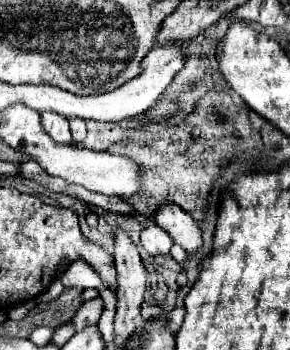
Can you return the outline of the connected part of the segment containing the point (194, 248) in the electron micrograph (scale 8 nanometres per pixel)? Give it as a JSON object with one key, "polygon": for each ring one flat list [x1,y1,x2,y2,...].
{"polygon":[[172,203,164,205,164,209,160,209,154,215,154,219,170,235,170,239,182,249,186,249,190,255,196,255,202,251,200,225,178,205,172,205]]}

